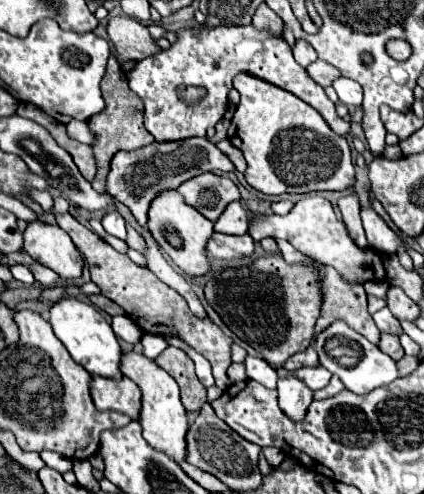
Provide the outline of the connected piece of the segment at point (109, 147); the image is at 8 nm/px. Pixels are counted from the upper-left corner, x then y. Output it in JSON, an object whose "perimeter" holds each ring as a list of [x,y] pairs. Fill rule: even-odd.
{"perimeter":[[[113,55],[109,57],[107,73],[101,81],[101,93],[103,93],[103,99],[107,103],[107,109],[103,113],[99,113],[97,117],[93,117],[89,121],[89,127],[99,137],[97,143],[93,145],[95,159],[97,159],[97,175],[93,179],[93,189],[101,191],[101,193],[107,193],[105,179],[107,179],[109,163],[111,163],[113,155],[119,153],[121,149],[141,149],[145,145],[151,145],[153,137],[143,127],[143,101],[139,101],[139,97],[135,97],[135,93],[131,93],[131,89],[127,87],[127,77],[125,77],[123,69],[119,67],[119,63],[115,61]]]}

